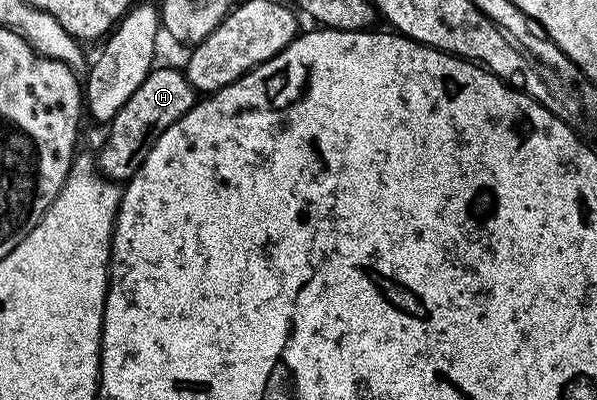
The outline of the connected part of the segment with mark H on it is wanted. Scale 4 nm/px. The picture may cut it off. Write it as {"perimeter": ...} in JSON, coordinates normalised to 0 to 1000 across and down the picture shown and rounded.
{"perimeter":[[[268,163],[253,173],[233,220],[219,233],[219,245],[181,308],[183,338],[178,340],[169,378],[161,378],[159,385],[164,428],[186,455],[214,458],[240,410],[246,380],[253,380],[263,343],[280,320],[286,320],[286,310],[302,300],[323,263],[323,213],[302,173],[288,175],[283,165]]]}

